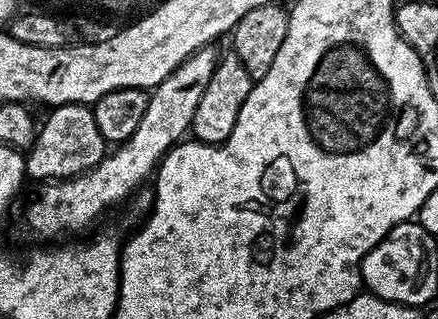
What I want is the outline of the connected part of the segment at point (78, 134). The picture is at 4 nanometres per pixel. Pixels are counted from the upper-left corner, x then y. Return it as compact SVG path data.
M57 105L51 110L52 113L39 126L36 142L26 153L26 173L36 183L45 179L67 179L76 177L86 170L92 169L106 156L106 142L102 131L98 131L98 123L94 123L94 115L91 108L86 105Z

